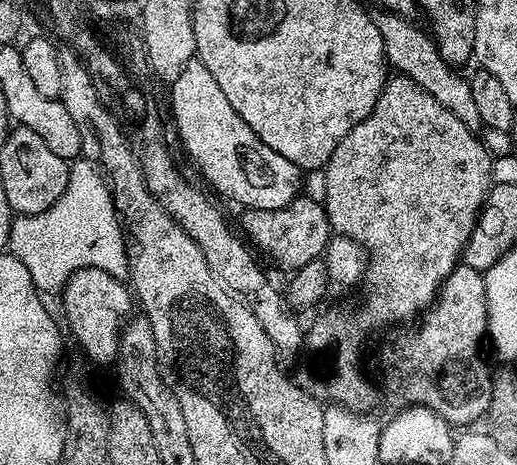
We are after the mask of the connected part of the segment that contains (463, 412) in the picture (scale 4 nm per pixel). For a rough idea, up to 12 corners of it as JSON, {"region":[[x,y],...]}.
{"region":[[458,264],[417,330],[381,350],[402,403],[486,417],[482,271]]}

